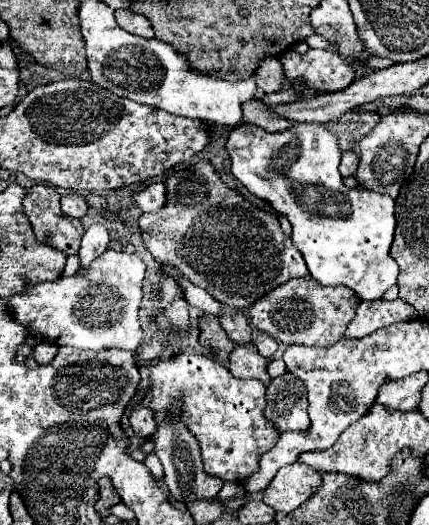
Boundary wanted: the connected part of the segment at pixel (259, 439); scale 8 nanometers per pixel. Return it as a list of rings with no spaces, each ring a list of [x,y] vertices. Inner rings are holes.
[[[188,348],[170,360],[160,360],[150,368],[152,384],[142,400],[154,412],[156,424],[168,418],[168,406],[174,400],[184,402],[182,420],[194,432],[202,448],[202,462],[206,472],[212,476],[222,476],[222,480],[242,482],[258,468],[258,456],[274,448],[278,442],[278,432],[266,424],[266,388],[260,380],[238,380],[230,376],[230,370],[210,360],[208,356]]]

